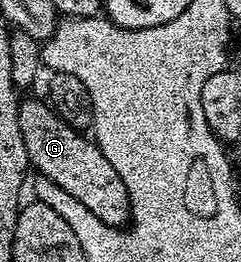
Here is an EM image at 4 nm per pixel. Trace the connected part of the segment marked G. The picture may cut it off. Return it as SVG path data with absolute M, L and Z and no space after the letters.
M30 98L27 102L26 99L19 101L18 119L28 160L35 171L38 169L37 173L41 177L62 186L65 192L80 200L88 212L100 216L104 224L122 228L129 223L128 189L98 147L97 141L91 140L85 133L73 130L46 100L37 102Z

